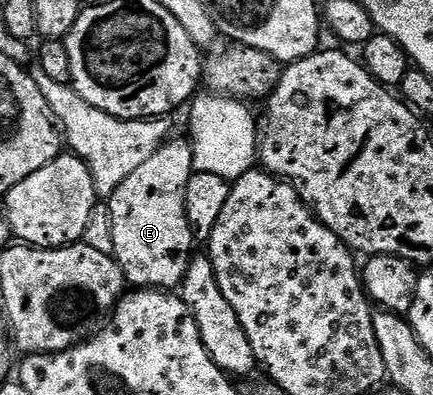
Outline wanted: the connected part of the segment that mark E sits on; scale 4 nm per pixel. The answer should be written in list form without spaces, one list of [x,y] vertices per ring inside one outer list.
[[[174,138],[166,141],[144,164],[126,176],[106,202],[114,232],[112,257],[120,265],[125,283],[132,288],[175,291],[184,281],[189,255],[193,253],[194,239],[186,216],[186,184],[190,184],[194,173],[192,144],[191,141]]]

